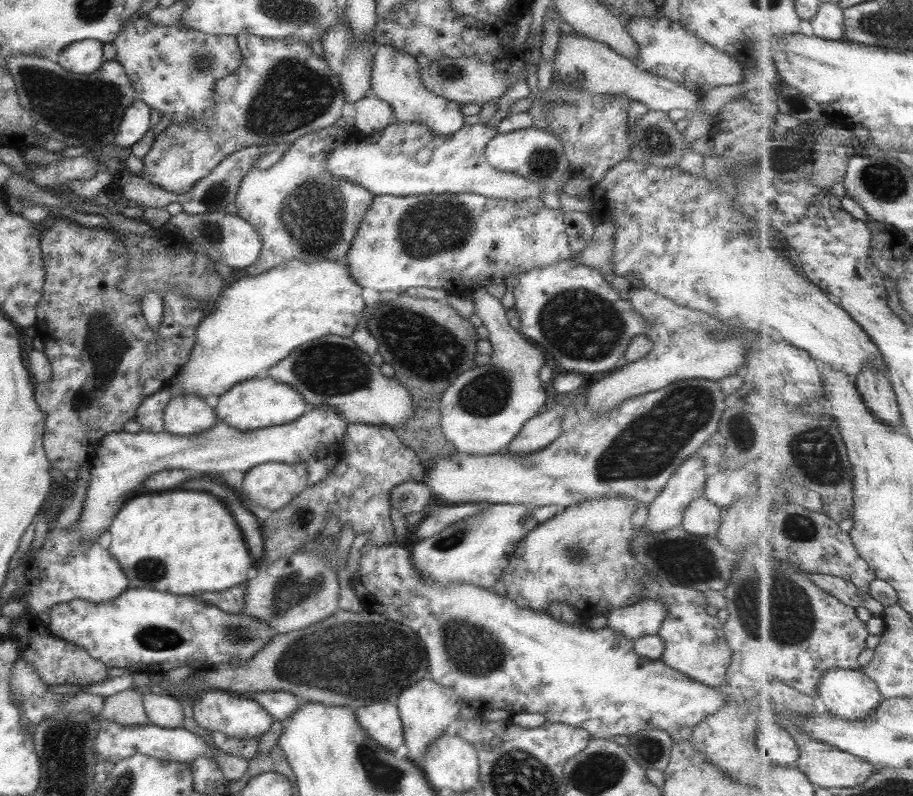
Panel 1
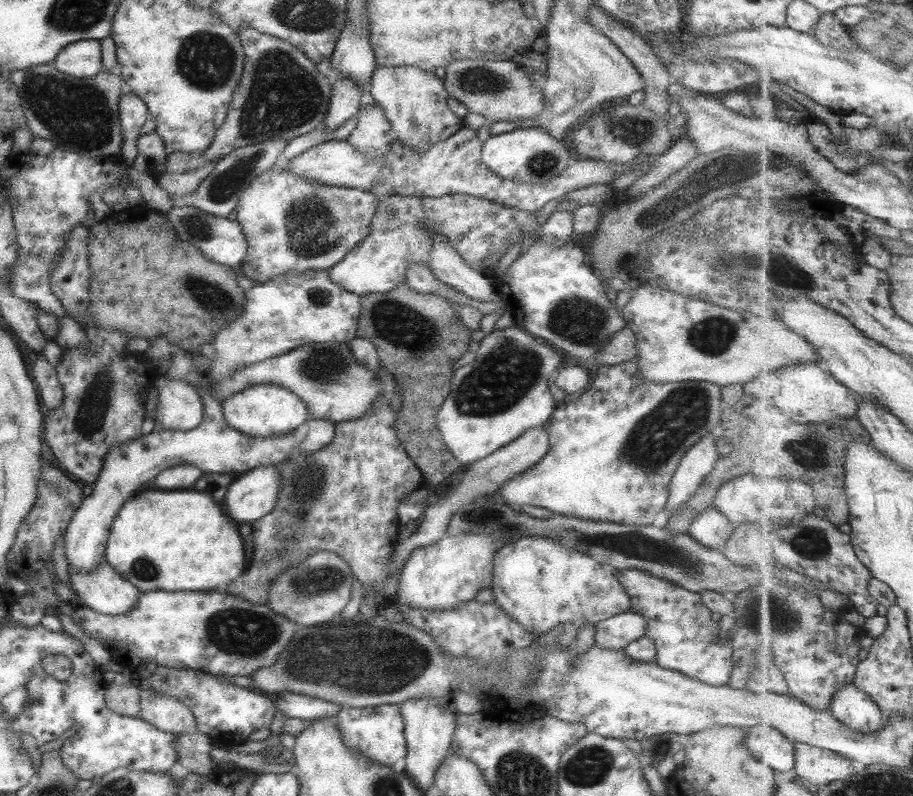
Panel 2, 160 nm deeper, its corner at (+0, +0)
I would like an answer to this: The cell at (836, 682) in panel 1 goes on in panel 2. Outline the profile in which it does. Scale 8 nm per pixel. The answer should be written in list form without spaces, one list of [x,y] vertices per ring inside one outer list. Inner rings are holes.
[[[854,683],[839,689],[829,711],[843,724],[863,733],[878,732],[886,725],[880,705]]]

